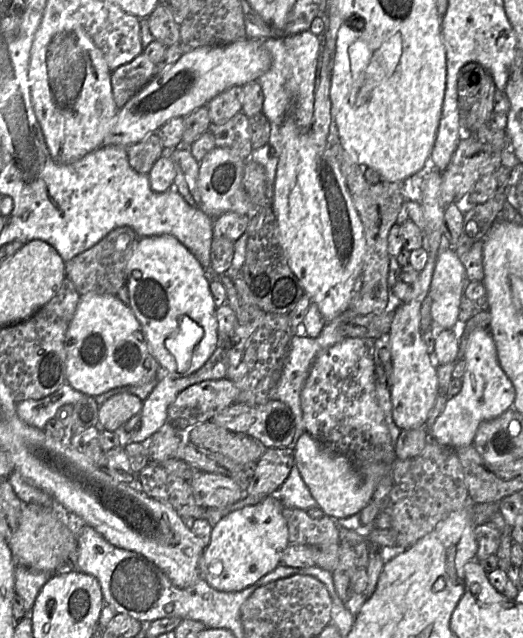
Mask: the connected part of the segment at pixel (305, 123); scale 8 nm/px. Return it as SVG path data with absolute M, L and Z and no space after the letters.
M303 31L267 38L261 40L261 43L272 58L270 68L257 79L264 96L261 111L270 122L271 133L265 145L252 150L250 159L263 166L266 173L266 199L272 202L280 157L280 127L288 119L293 120L301 129L310 129L312 126L316 70L322 39L310 31Z

